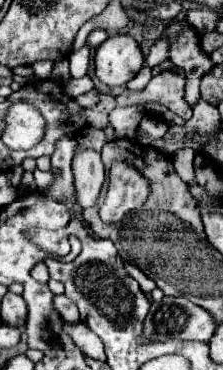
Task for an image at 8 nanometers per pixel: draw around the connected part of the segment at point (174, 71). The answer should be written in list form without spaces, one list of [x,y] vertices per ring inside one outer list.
[[[171,61],[159,63],[157,67],[151,69],[151,73],[153,77],[143,91],[139,93],[125,91],[115,97],[119,107],[129,107],[129,105],[145,107],[147,103],[159,103],[167,107],[171,113],[179,115],[181,119],[191,119],[191,107],[183,99],[185,73],[177,69]]]

